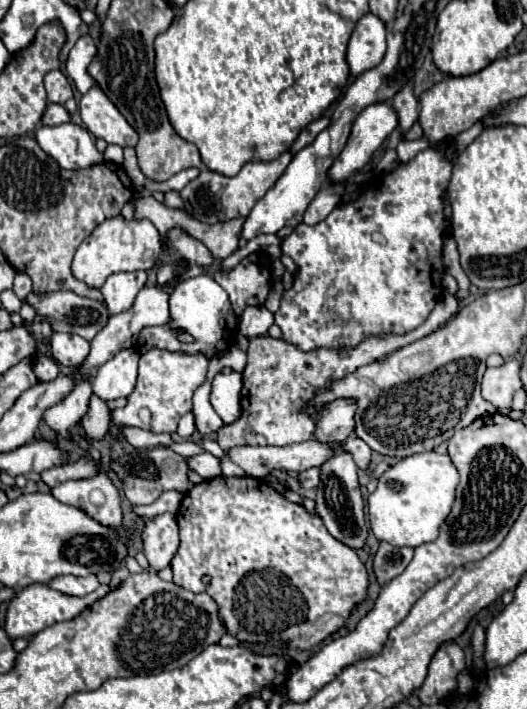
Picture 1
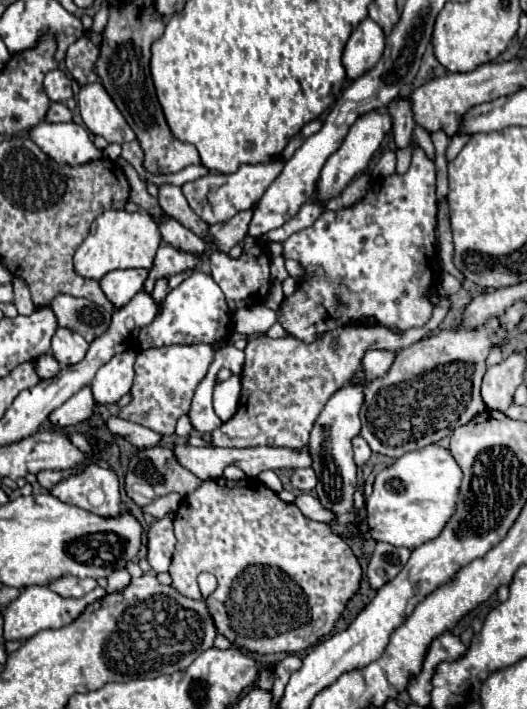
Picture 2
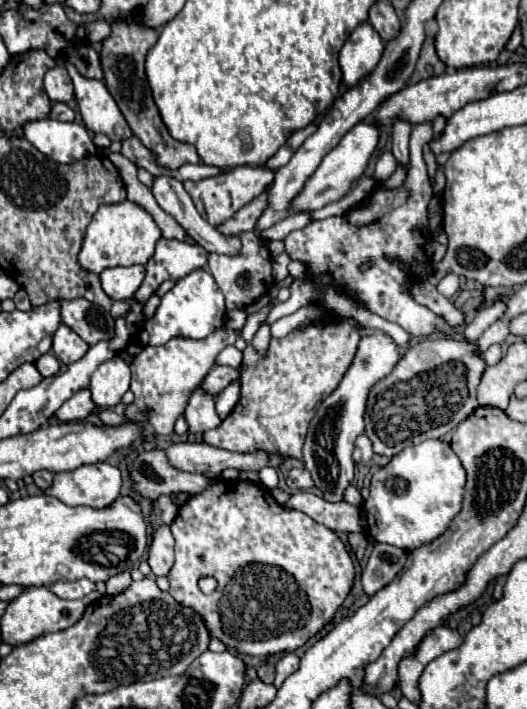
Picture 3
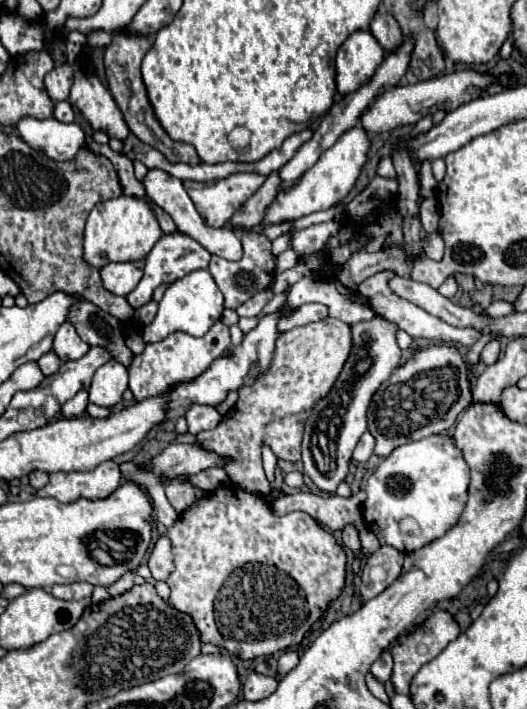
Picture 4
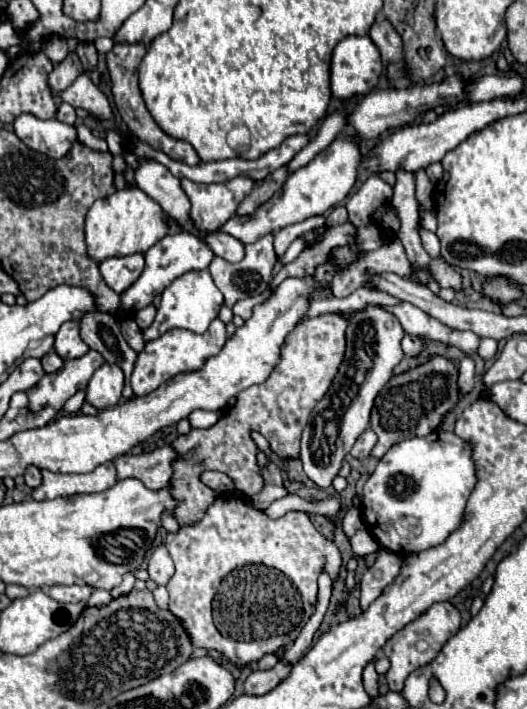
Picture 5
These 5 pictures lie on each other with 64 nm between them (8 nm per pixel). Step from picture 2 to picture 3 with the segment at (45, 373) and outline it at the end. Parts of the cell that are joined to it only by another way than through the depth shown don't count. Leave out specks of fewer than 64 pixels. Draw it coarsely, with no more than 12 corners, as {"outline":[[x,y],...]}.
{"outline":[[48,352],[36,360],[44,378],[58,374],[60,364]]}

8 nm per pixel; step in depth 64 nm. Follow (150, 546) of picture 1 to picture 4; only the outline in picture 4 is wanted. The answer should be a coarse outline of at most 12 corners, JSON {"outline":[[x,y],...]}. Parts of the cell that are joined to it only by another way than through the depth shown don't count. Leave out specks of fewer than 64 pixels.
{"outline":[[170,538],[156,540],[148,566],[156,580],[174,570]]}

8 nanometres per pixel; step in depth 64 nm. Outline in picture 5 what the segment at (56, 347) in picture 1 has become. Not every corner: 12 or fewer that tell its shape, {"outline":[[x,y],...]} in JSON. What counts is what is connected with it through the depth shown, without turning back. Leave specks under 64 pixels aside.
{"outline":[[66,322],[54,342],[62,360],[84,356],[90,348],[78,322]]}

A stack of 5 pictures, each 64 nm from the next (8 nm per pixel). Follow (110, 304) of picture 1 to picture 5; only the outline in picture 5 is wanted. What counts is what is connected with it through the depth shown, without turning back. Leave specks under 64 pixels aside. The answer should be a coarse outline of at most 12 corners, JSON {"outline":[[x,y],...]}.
{"outline":[[144,256],[108,258],[100,274],[116,294],[140,278]]}

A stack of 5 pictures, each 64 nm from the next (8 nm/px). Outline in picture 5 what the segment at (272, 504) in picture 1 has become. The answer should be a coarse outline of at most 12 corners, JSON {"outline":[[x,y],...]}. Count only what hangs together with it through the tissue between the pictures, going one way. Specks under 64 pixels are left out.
{"outline":[[236,492],[164,542],[170,612],[234,664],[292,644],[340,550]]}

